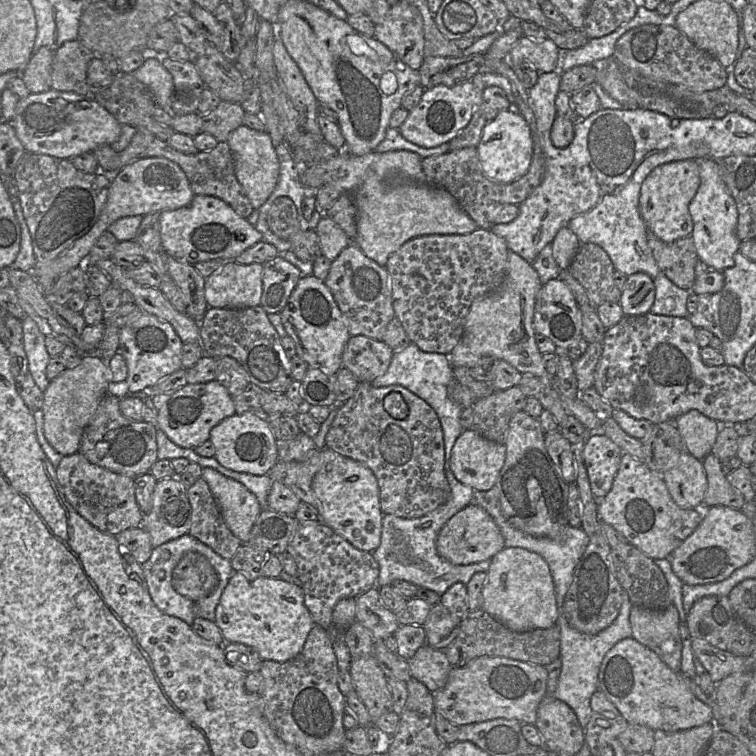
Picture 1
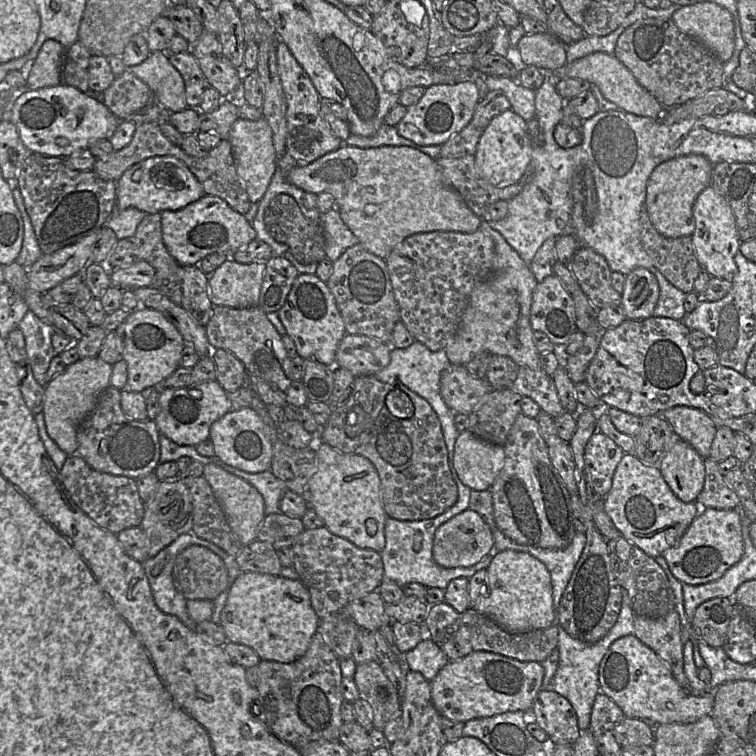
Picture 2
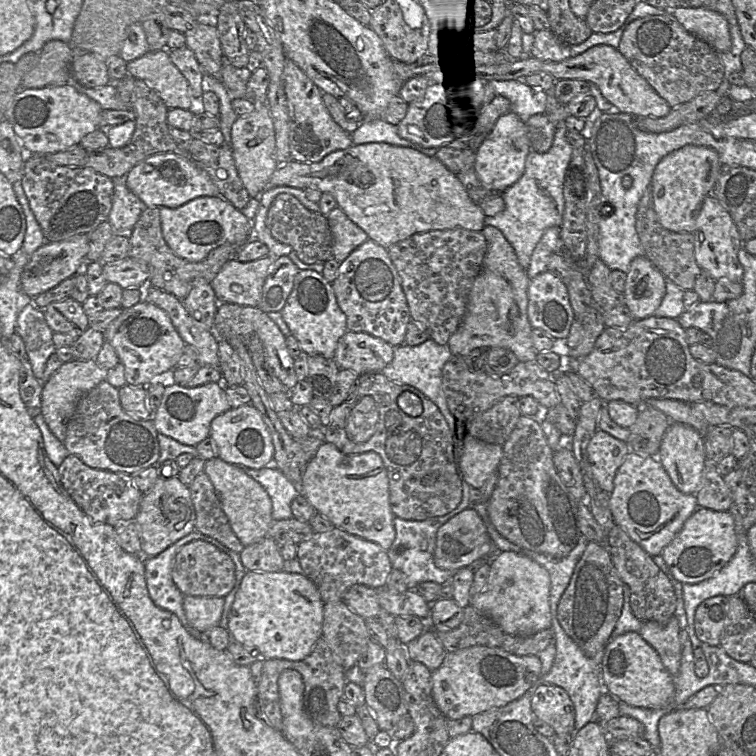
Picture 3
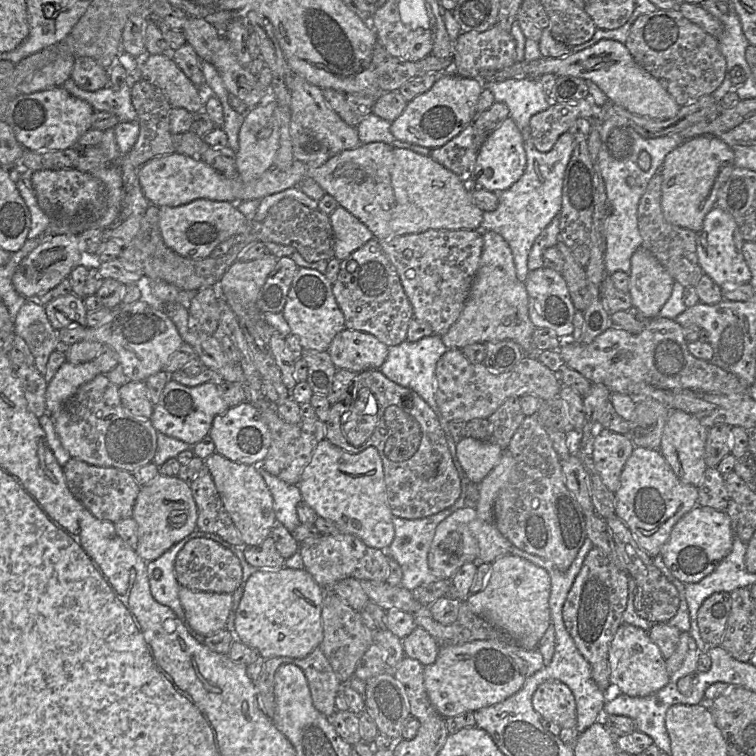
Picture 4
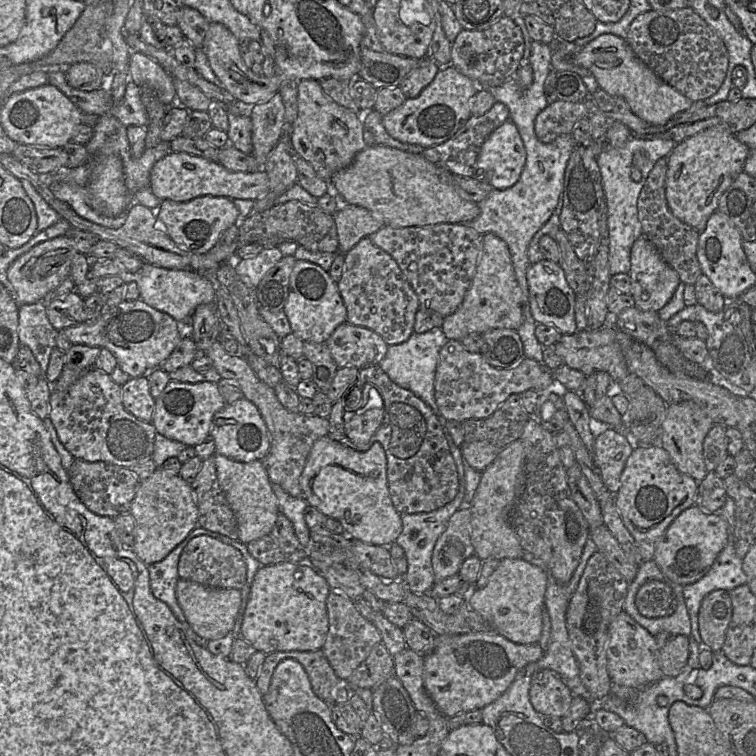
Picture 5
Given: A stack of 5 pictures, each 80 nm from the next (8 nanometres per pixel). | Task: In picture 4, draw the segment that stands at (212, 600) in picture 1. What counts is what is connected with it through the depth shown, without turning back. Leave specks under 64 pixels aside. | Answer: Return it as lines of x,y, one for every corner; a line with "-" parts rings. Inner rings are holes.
197,529
182,539
179,543
172,546
159,558
151,562
147,562
147,573
152,596
159,603
172,609
183,621
185,621
186,617
180,600
181,585
176,577
175,561
179,551
189,540
194,538
211,539
229,549
237,556
243,571
242,580
239,587
245,587
245,584
251,574
260,569
250,565
246,561
243,553
243,547
232,545
217,534
207,533

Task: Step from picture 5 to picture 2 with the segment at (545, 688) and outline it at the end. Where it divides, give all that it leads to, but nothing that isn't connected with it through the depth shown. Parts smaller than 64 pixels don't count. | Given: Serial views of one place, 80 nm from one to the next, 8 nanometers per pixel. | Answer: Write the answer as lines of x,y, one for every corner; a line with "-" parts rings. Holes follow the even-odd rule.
541,689
534,699
531,712
535,722
555,745
573,745
580,735
575,710
557,692

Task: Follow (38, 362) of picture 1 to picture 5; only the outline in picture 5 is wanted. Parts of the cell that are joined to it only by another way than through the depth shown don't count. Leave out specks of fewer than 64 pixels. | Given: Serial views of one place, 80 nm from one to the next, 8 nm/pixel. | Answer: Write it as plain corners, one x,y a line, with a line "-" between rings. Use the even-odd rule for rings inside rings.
43,302
19,305
18,336
39,362
42,375
47,371
50,354
56,347
58,331
50,323

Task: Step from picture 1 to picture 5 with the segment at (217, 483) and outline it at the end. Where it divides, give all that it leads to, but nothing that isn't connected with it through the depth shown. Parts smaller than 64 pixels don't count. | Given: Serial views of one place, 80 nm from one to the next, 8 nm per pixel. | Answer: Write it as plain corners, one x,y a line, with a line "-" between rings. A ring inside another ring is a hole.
214,454
219,485
233,510
238,523
239,538
244,544
269,535
279,514
278,501
272,482
261,460
239,462

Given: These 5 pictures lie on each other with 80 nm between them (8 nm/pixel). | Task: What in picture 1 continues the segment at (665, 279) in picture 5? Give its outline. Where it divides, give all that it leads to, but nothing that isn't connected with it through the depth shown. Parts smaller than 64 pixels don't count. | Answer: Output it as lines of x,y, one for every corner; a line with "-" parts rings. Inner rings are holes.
637,272
627,277
619,304
624,315
649,313
655,300
655,285
649,275

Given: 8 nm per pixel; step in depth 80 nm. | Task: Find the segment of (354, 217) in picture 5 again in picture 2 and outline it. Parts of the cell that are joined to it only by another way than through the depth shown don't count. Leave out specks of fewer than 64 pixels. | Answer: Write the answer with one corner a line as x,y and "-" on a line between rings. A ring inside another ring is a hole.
336,207
320,218
326,241
326,258
333,263
350,247
359,243
358,238
343,222

